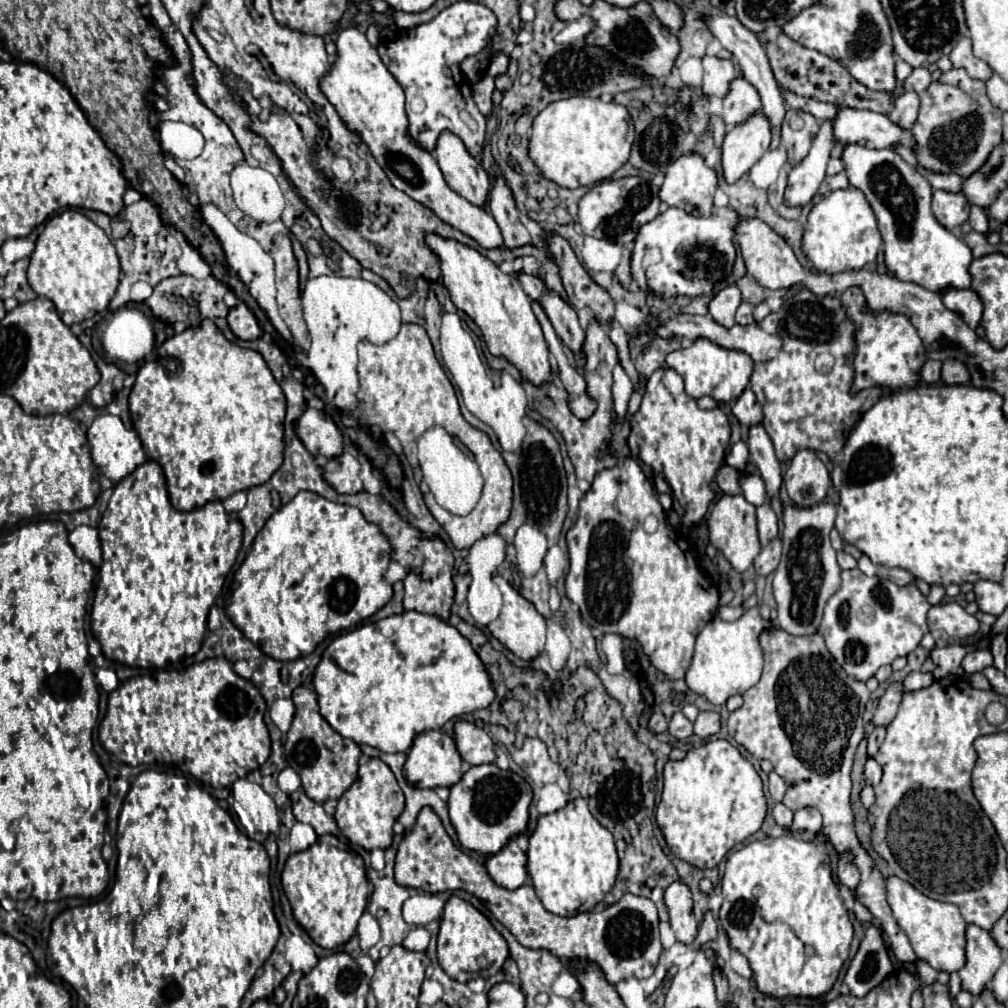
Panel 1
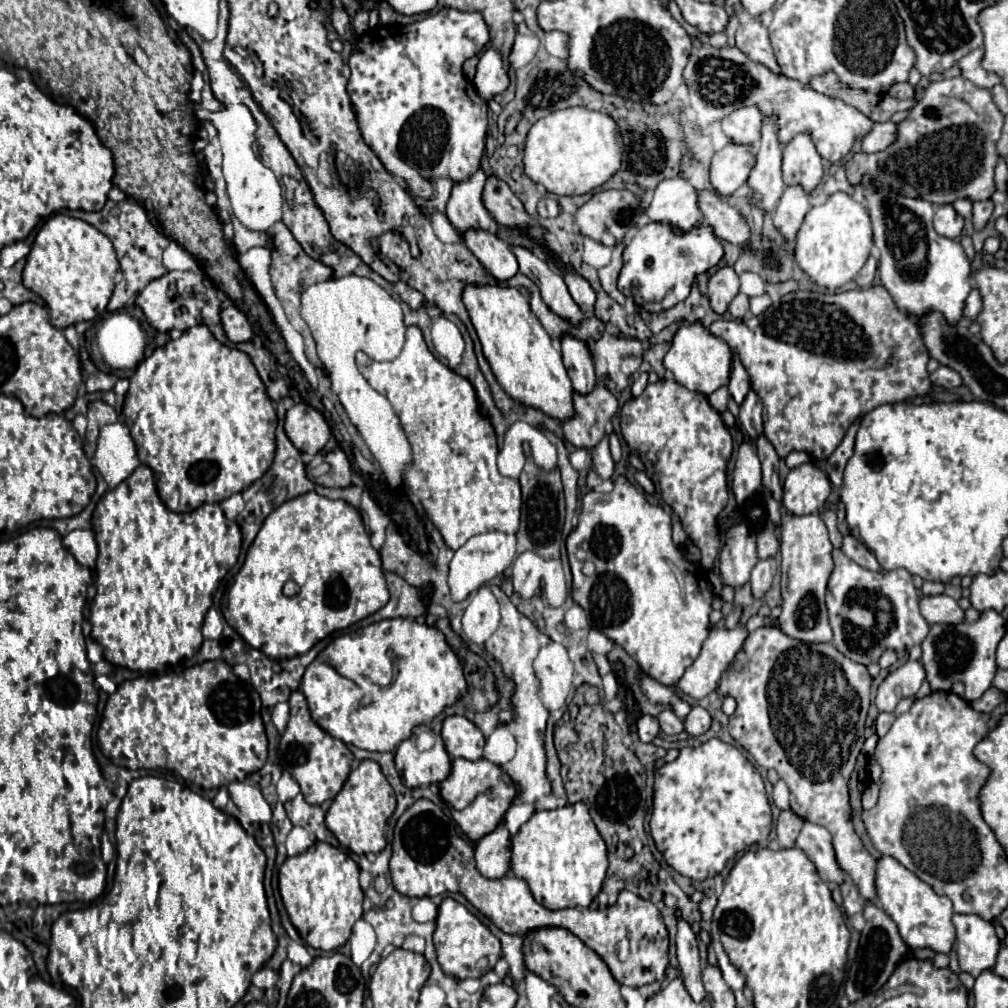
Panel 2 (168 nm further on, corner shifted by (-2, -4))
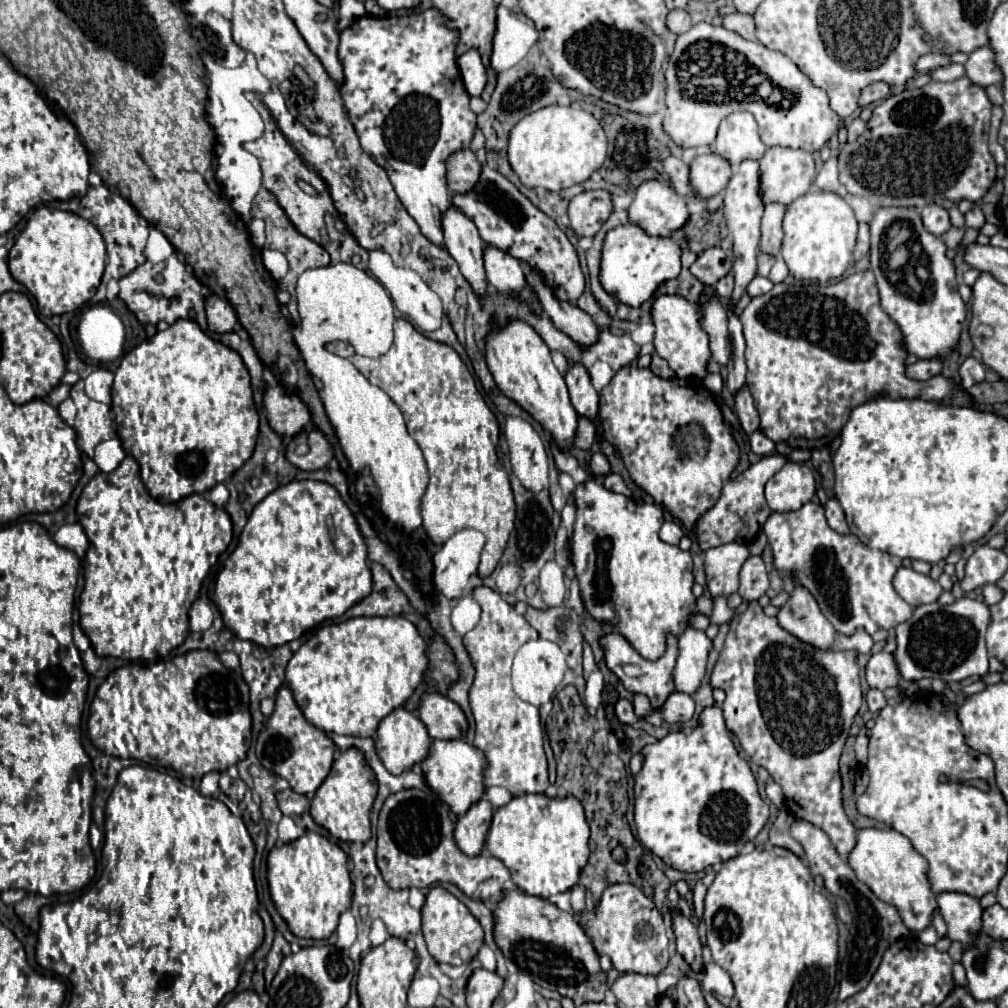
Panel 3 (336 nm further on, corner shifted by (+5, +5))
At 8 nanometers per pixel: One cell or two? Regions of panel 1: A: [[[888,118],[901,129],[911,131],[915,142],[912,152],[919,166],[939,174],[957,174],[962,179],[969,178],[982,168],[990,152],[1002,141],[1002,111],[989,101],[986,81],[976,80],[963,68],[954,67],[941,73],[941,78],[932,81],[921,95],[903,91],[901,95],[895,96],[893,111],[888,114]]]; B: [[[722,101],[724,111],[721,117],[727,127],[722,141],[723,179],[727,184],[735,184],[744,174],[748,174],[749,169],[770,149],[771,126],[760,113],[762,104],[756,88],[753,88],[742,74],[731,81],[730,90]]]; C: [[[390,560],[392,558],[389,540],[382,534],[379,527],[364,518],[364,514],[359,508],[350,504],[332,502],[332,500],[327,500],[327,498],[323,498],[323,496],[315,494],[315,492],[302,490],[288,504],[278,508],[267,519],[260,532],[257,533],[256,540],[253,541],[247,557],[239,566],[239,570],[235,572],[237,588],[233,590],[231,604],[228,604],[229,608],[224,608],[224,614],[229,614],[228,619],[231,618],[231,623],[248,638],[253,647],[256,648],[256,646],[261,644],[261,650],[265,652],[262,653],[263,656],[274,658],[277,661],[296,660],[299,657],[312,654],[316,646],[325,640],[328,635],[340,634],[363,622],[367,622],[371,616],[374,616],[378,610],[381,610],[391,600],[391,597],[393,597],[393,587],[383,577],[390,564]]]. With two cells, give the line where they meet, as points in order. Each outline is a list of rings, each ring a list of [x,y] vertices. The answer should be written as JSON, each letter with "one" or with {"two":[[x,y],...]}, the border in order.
{"A":{"two":[[920,95],[918,112],[910,130]]},"B":{"two":[[759,113],[753,113],[742,123],[727,129]]},"C":"one"}

